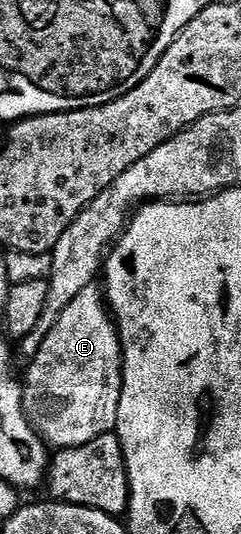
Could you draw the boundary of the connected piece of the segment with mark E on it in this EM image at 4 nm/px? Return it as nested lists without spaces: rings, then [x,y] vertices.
[[[92,285],[81,289],[81,293],[77,293],[77,297],[73,297],[73,301],[69,301],[69,305],[65,305],[65,313],[61,313],[61,321],[57,321],[55,328],[49,332],[49,337],[42,341],[35,359],[26,364],[27,376],[22,376],[21,379],[23,411],[26,413],[33,430],[37,431],[40,437],[55,449],[80,447],[97,437],[112,434],[117,425],[117,409],[121,405],[121,389],[123,388],[123,347],[119,344],[119,328],[113,322],[113,316],[105,302],[104,292],[100,288],[98,291],[97,288],[98,286]]]

